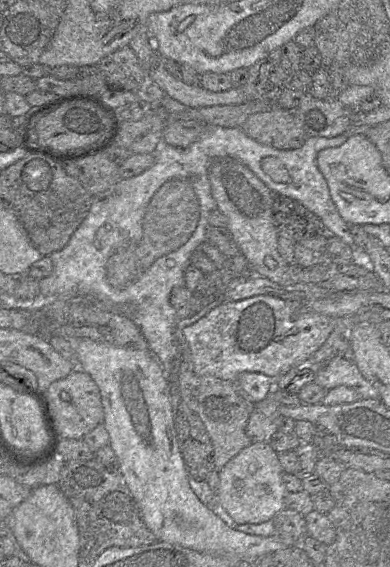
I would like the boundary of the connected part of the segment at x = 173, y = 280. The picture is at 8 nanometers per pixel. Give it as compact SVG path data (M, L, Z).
M207 125L201 137L187 147L175 147L161 141L153 152L155 161L151 167L138 175L120 179L108 190L93 195L88 215L67 244L49 255L54 269L49 277L39 280L41 299L90 297L100 303L129 305L134 309L134 323L146 339L148 349L162 365L169 382L170 364L178 354L177 309L170 303L170 294L174 287L185 286L185 271L191 265L191 255L207 240L209 214L217 208L209 180L209 167L213 160L229 156L241 161L273 193L299 201L320 217L327 234L341 238L356 251L349 224L333 202L328 183L317 165L317 155L321 150L341 146L349 137L345 133L335 137L307 137L304 145L297 149L277 149L256 141L240 126Z

